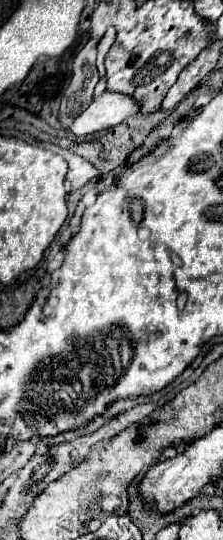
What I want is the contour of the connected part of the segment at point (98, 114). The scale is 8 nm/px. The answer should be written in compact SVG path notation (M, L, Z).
M105 92L99 100L93 100L85 112L75 118L71 132L75 136L89 136L109 128L115 128L123 120L141 112L141 104L131 96L119 96Z

